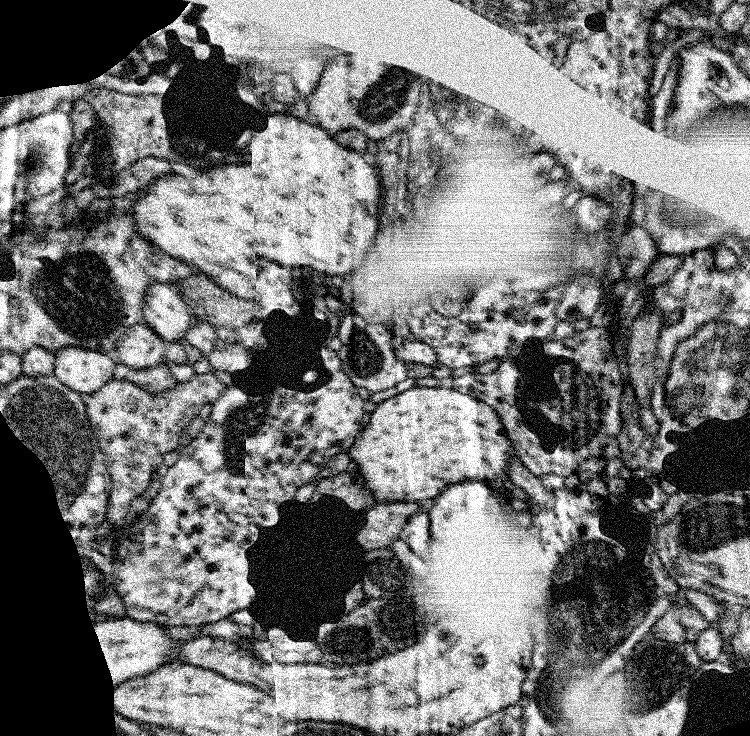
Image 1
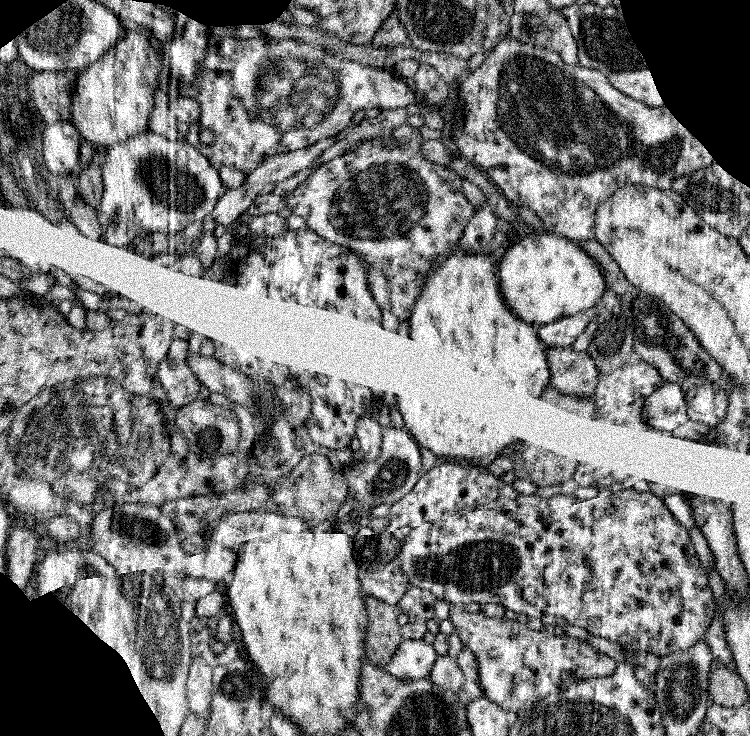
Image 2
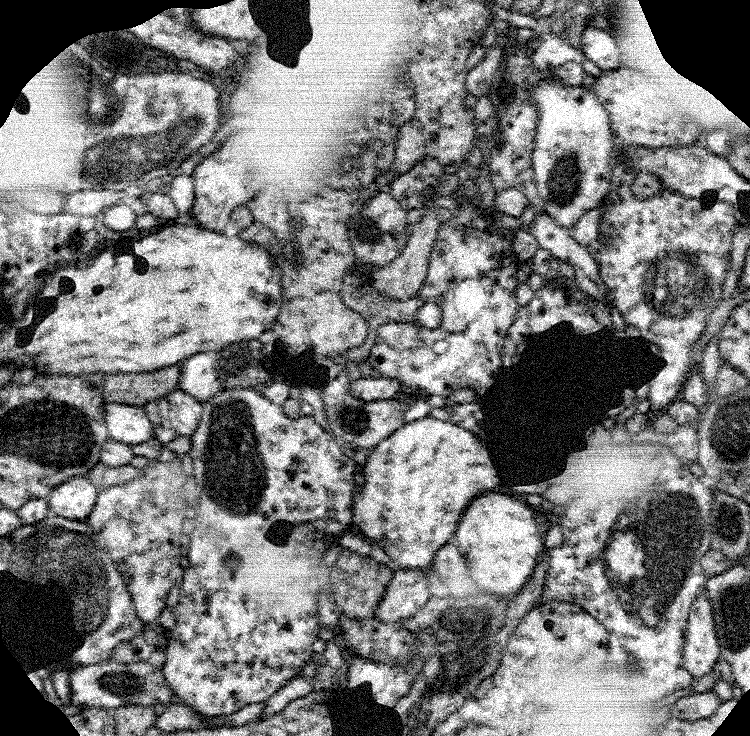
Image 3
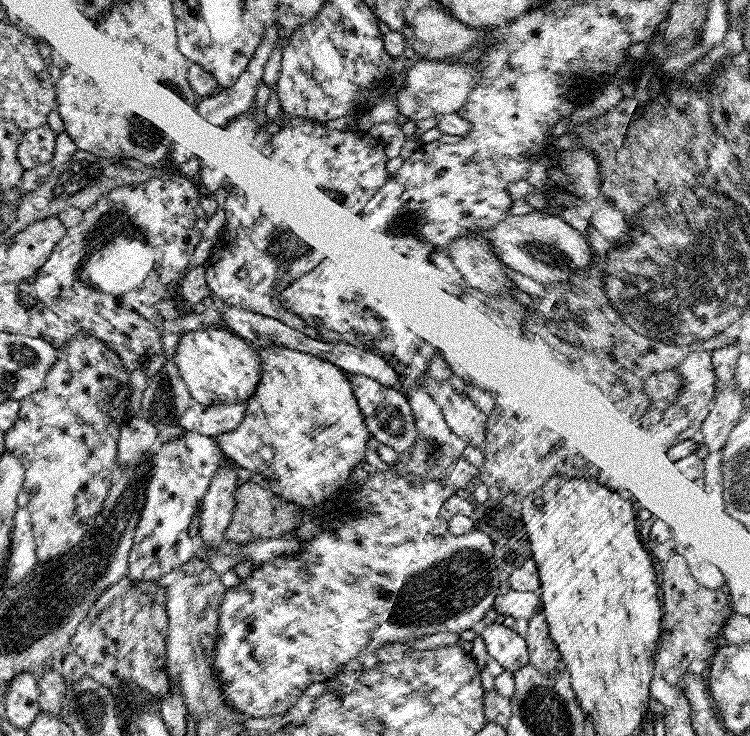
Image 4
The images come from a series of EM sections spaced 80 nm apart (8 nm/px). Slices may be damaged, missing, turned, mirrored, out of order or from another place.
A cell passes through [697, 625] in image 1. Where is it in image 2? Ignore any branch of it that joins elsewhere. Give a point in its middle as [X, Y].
[564, 41]

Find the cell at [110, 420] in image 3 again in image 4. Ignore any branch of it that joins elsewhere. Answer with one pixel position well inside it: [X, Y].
[504, 645]

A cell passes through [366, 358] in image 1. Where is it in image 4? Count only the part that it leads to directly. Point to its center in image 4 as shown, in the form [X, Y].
[389, 420]

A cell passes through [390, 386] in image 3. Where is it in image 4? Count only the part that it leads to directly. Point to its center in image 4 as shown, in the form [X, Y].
[438, 446]

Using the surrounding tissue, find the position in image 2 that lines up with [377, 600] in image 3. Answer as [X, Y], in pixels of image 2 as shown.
[581, 407]

